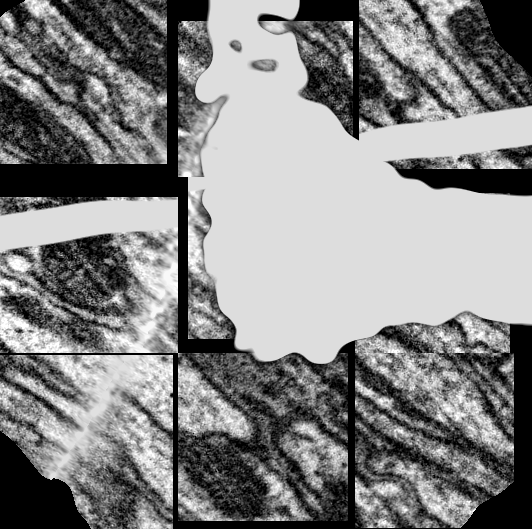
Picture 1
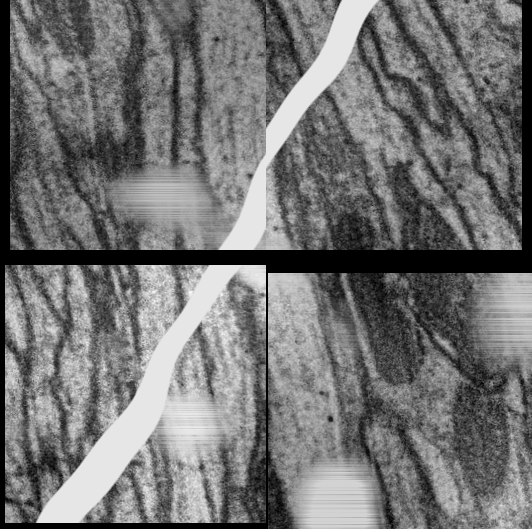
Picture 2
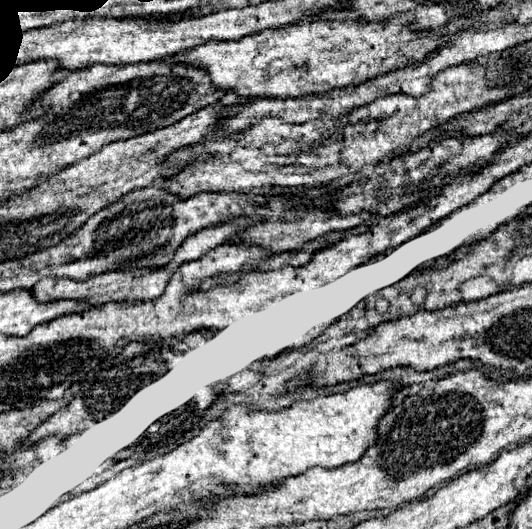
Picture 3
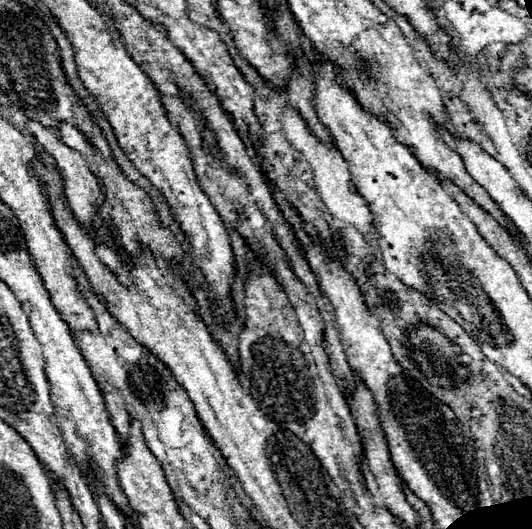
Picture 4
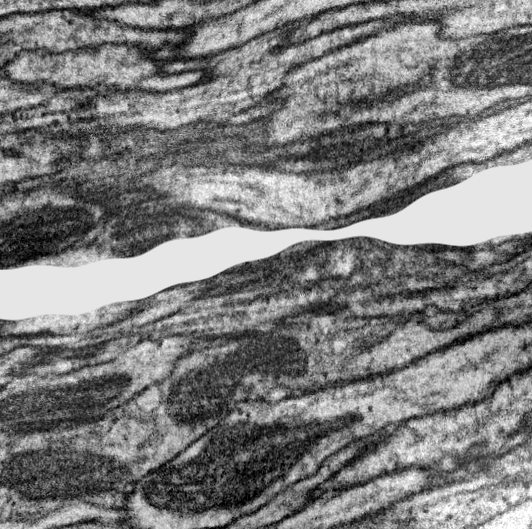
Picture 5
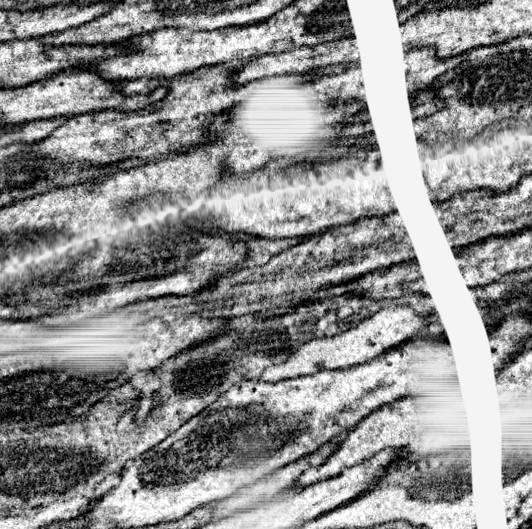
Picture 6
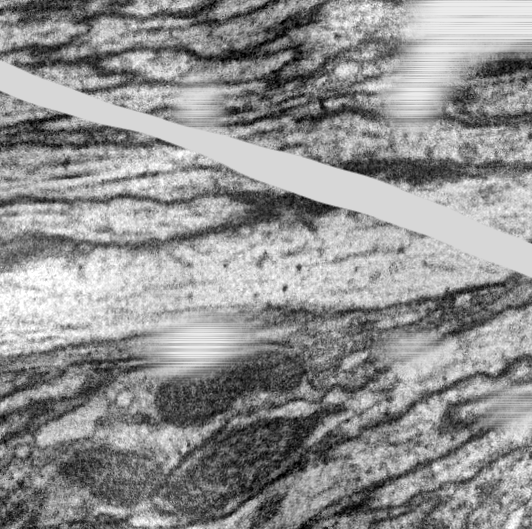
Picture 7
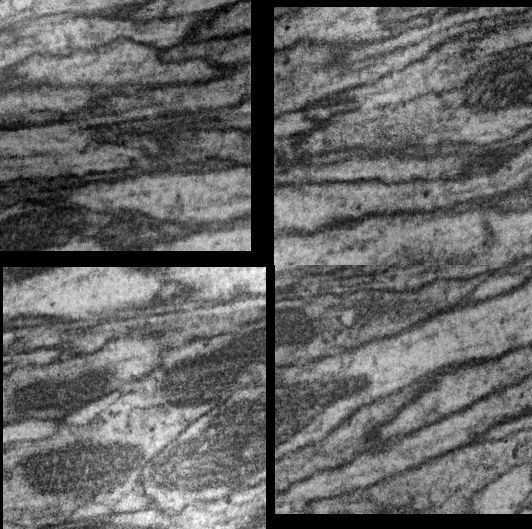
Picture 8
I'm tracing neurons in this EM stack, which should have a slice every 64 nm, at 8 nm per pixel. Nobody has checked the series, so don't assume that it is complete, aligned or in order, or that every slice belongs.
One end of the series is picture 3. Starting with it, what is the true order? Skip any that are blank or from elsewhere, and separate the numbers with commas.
3, 1, 4, 6, 5, 8, 2, 7

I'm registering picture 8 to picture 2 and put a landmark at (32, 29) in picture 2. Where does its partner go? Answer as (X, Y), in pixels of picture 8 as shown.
(495, 46)

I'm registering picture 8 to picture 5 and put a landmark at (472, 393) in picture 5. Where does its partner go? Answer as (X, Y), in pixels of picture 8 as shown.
(476, 357)

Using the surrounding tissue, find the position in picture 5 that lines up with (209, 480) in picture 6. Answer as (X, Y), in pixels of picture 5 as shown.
(208, 510)

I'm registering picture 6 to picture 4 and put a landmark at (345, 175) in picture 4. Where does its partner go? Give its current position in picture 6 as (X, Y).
(329, 363)

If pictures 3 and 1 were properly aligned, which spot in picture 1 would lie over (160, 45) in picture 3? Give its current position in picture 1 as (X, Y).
(396, 42)

